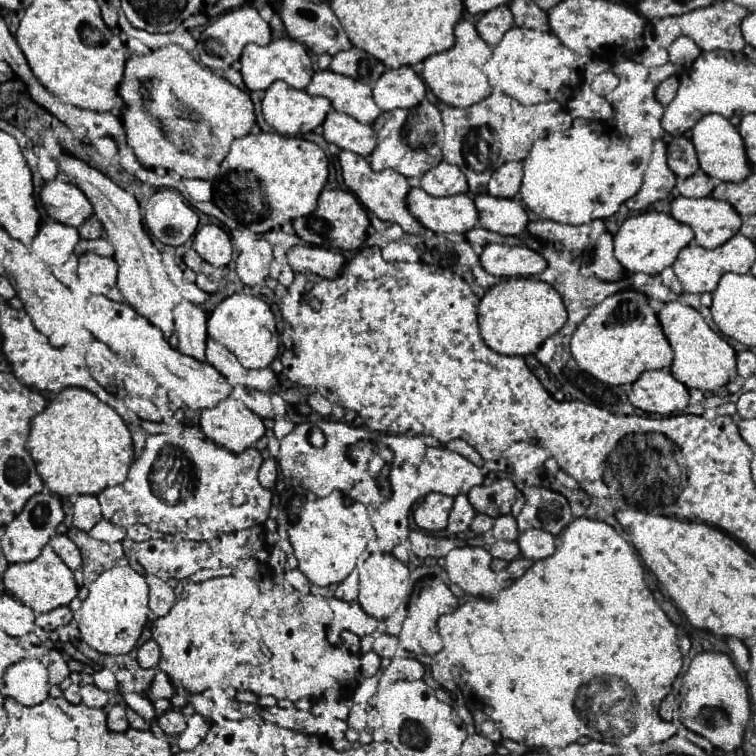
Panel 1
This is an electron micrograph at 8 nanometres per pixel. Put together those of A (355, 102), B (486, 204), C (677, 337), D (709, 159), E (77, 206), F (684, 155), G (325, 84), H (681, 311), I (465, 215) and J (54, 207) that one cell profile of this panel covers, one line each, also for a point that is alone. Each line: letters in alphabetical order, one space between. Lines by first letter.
A G
B
C H
D
E J
F
I

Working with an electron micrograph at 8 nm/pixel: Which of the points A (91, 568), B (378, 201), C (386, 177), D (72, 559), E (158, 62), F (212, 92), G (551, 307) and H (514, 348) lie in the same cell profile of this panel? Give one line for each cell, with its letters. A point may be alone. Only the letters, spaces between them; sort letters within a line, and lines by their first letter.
A
B C
D
E F
G H

